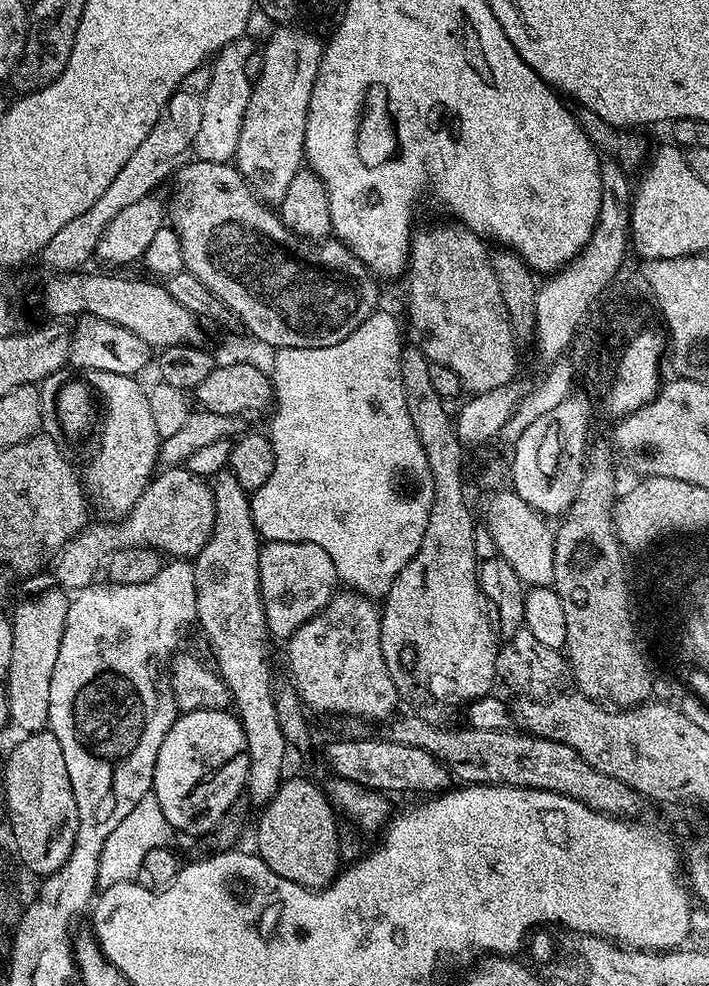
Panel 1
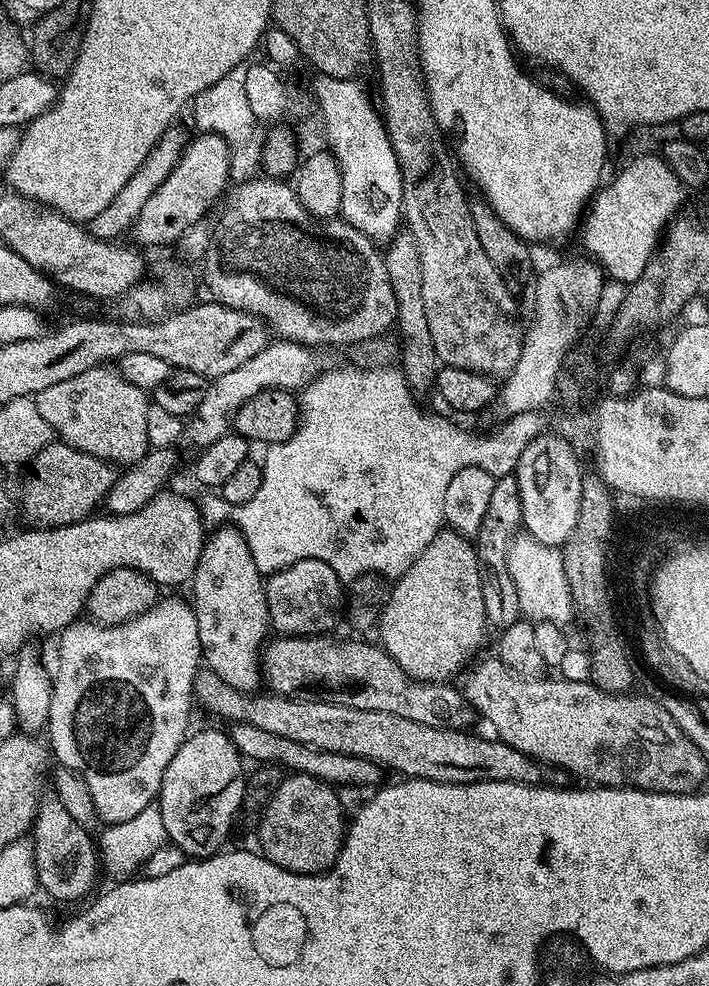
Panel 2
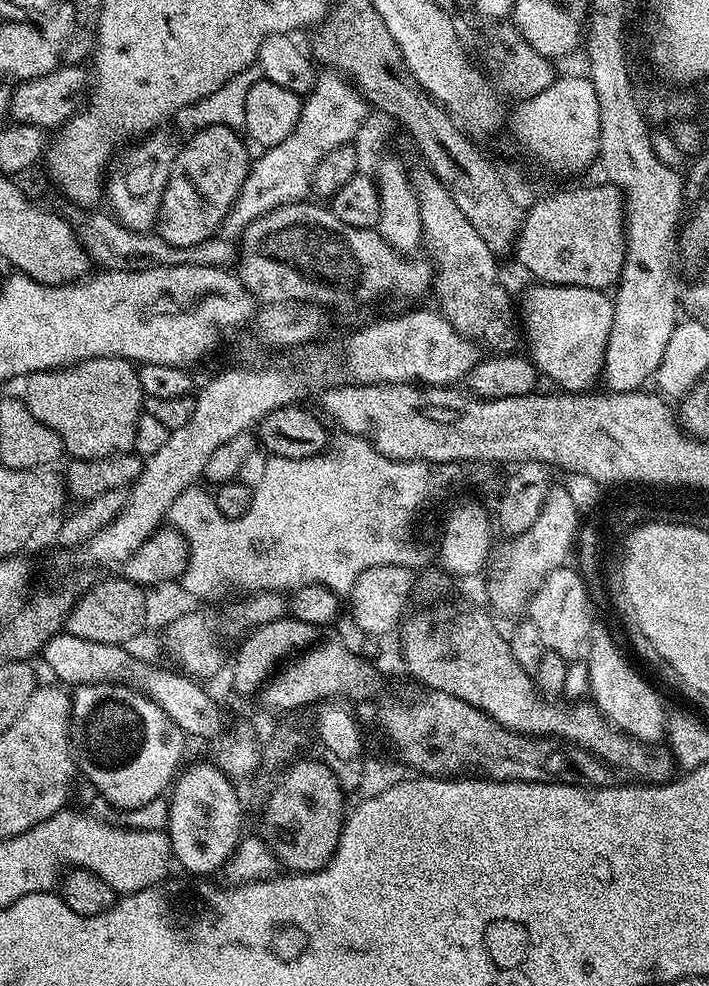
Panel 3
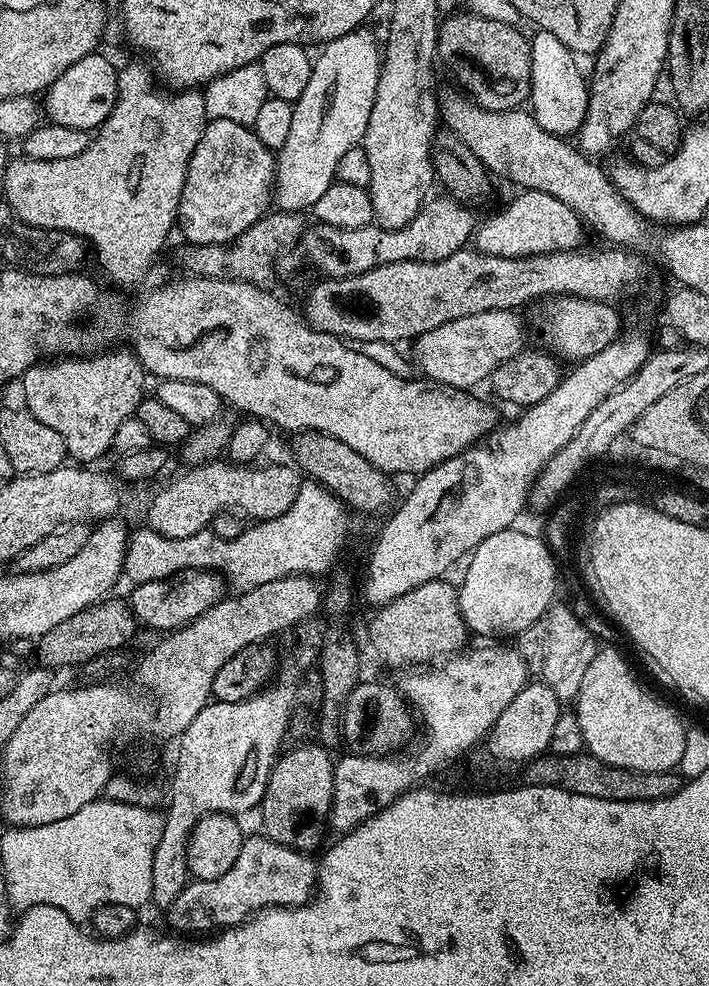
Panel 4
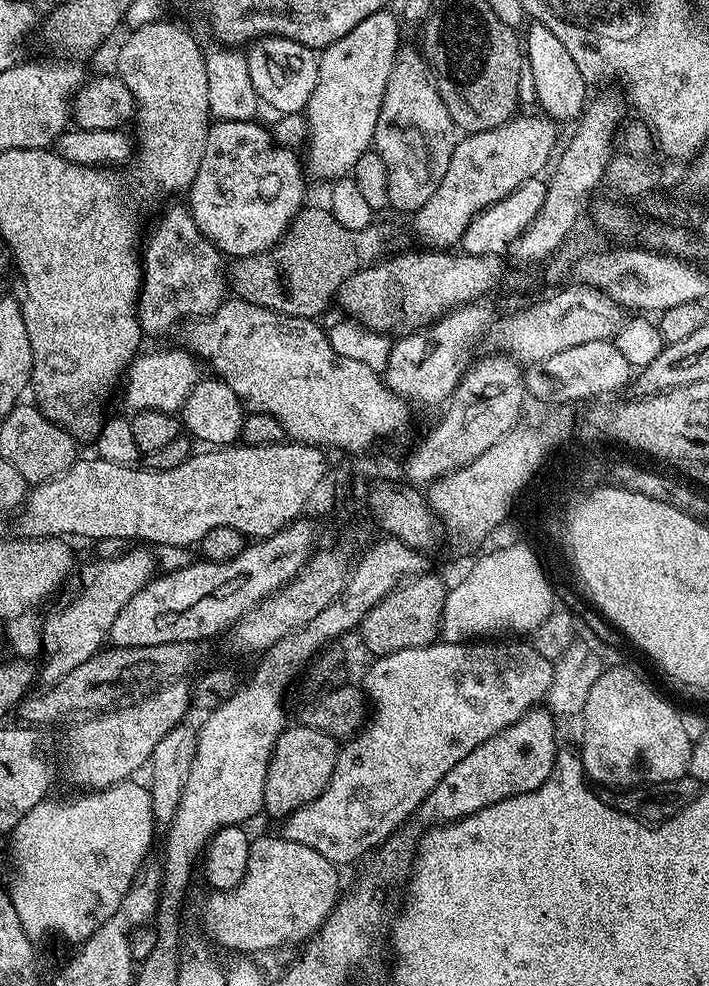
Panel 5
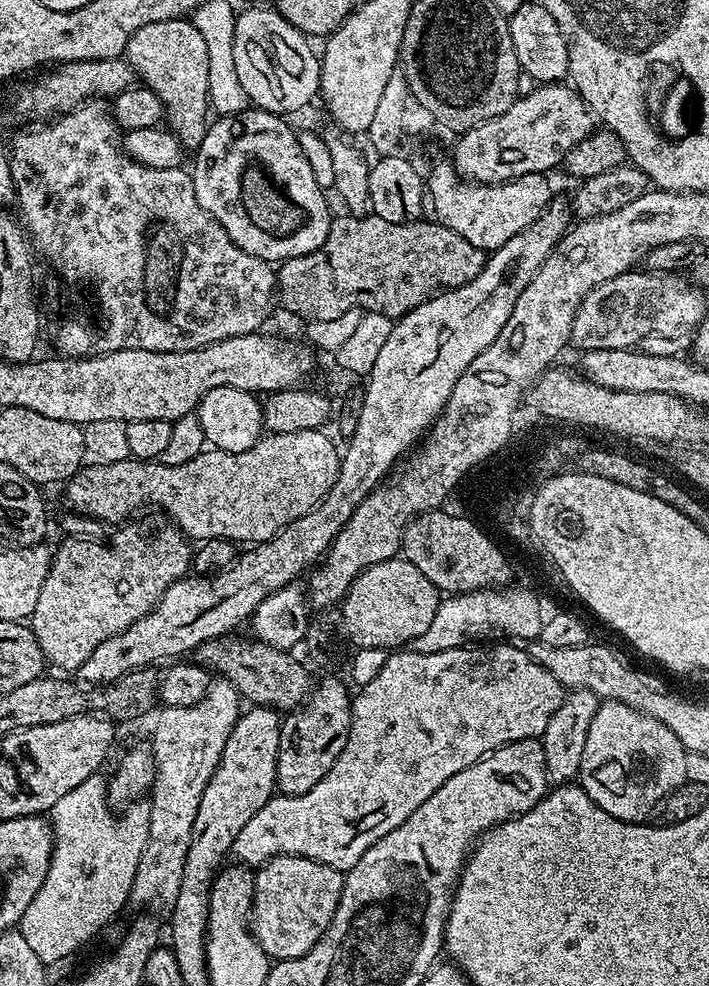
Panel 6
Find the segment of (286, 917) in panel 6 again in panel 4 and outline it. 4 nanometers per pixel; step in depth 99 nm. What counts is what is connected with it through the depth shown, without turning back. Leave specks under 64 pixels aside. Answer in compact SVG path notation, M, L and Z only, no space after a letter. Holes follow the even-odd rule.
M249 835L238 853L238 862L234 862L226 874L213 880L193 879L182 889L166 909L168 920L177 928L173 928L177 933L208 934L243 924L264 908L306 904L318 887L318 864L312 858L309 853L274 842L266 835Z

